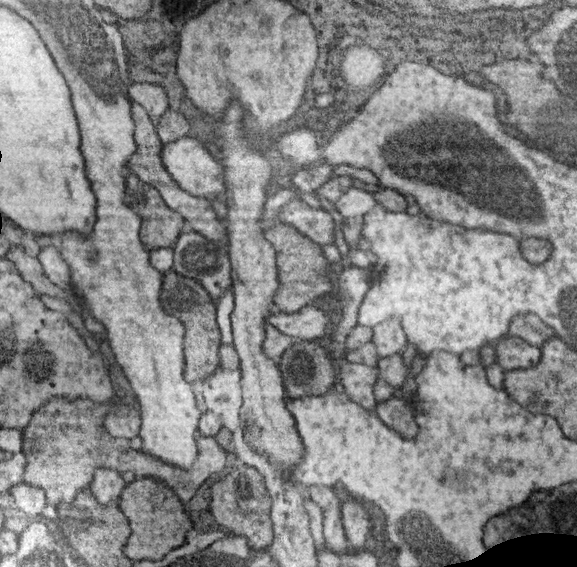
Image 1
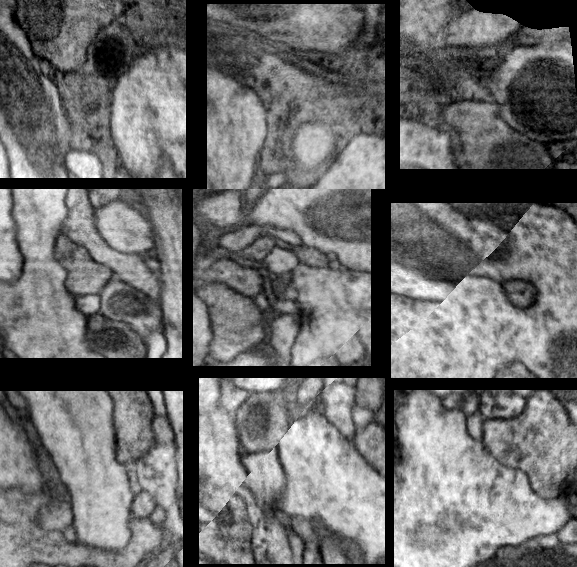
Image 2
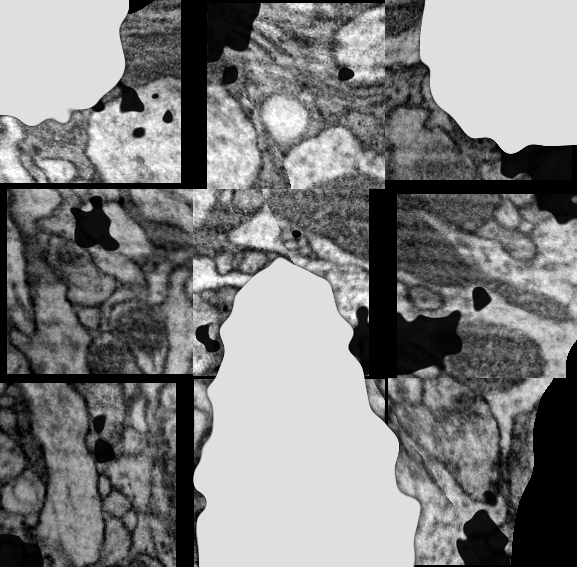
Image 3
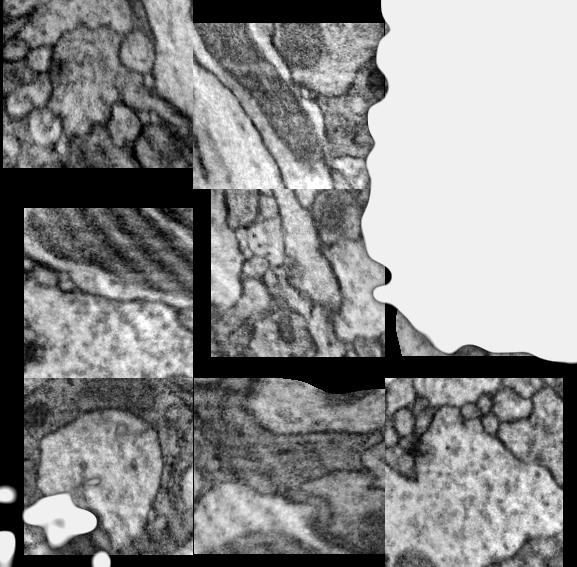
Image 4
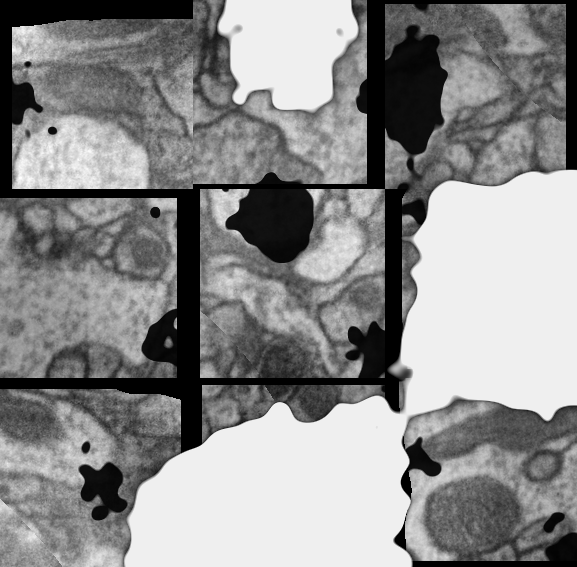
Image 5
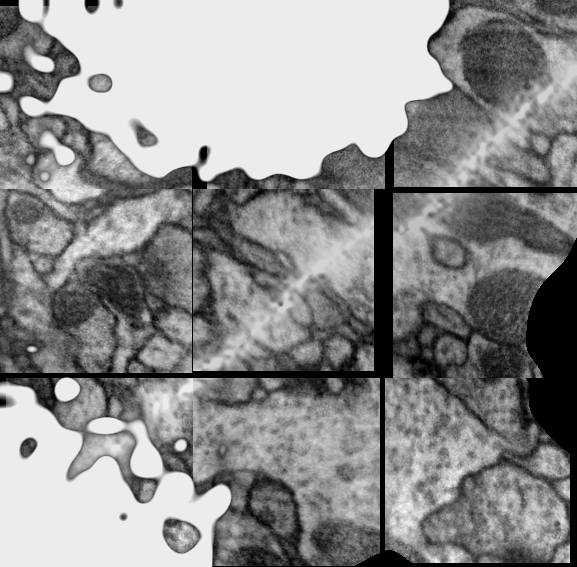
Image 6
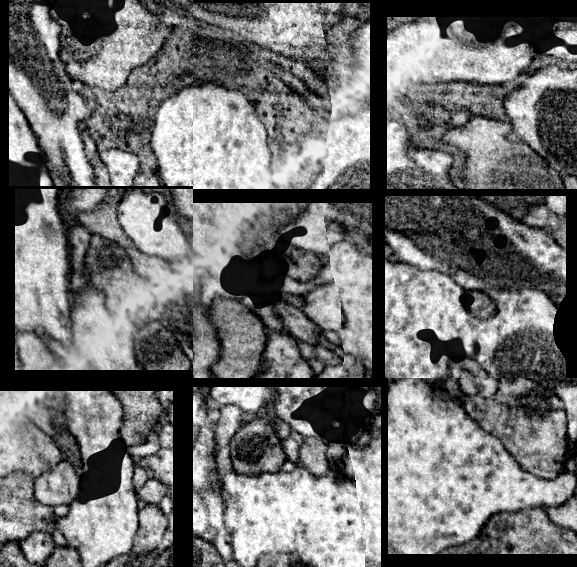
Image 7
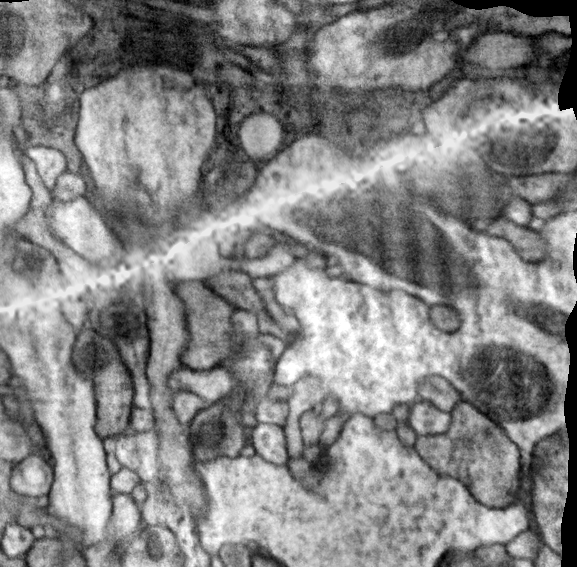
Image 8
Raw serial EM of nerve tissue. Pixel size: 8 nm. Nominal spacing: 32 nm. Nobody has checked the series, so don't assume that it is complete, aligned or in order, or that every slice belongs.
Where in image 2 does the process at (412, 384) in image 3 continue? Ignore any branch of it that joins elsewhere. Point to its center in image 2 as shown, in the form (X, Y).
(497, 402)

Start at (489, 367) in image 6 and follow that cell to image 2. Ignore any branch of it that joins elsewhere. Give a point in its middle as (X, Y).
(539, 440)

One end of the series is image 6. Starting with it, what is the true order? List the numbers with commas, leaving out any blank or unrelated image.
6, 5, 7, 3, 8, 4, 1, 2

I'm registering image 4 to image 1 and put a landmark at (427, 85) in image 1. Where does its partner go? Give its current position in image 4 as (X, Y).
(241, 505)

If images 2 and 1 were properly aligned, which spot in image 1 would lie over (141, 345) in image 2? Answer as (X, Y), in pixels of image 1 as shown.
(212, 303)

